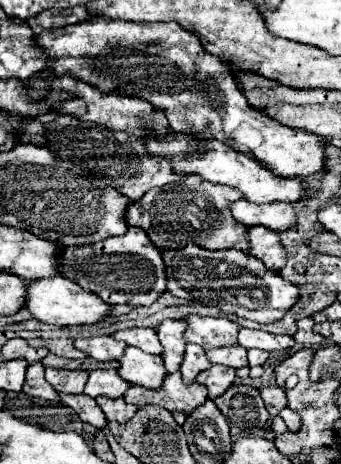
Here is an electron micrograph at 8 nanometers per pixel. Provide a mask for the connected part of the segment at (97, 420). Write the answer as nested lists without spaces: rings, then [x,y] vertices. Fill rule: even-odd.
[[[80,393],[80,395],[60,395],[60,401],[62,401],[62,405],[68,405],[70,409],[74,409],[82,421],[86,421],[98,429],[102,429],[106,425],[106,417],[104,417],[102,409],[98,407],[96,399]]]

